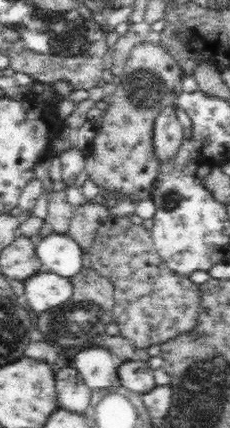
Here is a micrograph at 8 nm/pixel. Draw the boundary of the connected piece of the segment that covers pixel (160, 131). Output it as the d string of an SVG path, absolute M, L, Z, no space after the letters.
M173 106L162 109L158 113L154 121L153 142L160 161L165 161L175 153L183 139L183 133L185 133L185 127L175 115Z

